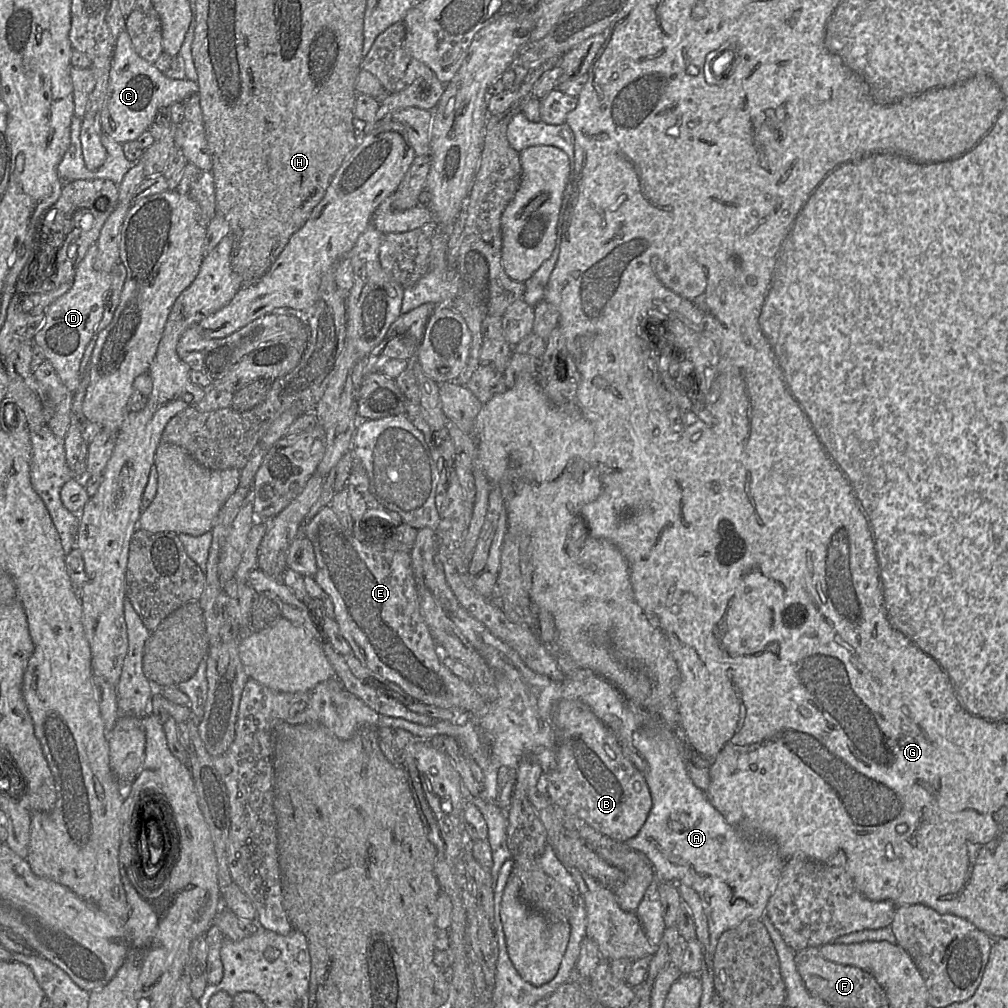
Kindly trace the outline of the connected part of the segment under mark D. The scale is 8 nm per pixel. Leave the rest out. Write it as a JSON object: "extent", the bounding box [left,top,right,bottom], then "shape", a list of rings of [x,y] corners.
{"extent":[33,244,111,393],"shape":[[[97,244],[89,247],[75,269],[71,288],[46,309],[44,325],[33,338],[33,343],[38,344],[43,349],[46,360],[51,363],[62,383],[73,393],[80,384],[79,370],[84,351],[94,333],[95,327],[103,317],[105,295],[111,286],[111,274],[97,271],[94,268],[97,252]]]}

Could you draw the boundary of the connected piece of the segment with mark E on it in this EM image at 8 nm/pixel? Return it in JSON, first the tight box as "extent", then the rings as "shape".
{"extent":[302,505,491,715],"shape":[[[330,505],[323,507],[303,527],[302,533],[311,541],[316,557],[317,571],[313,578],[331,598],[339,630],[351,646],[352,653],[365,667],[398,684],[404,692],[425,704],[464,710],[474,715],[491,703],[479,694],[473,684],[459,678],[442,663],[443,653],[421,613],[410,553],[360,541],[341,525]]]}

